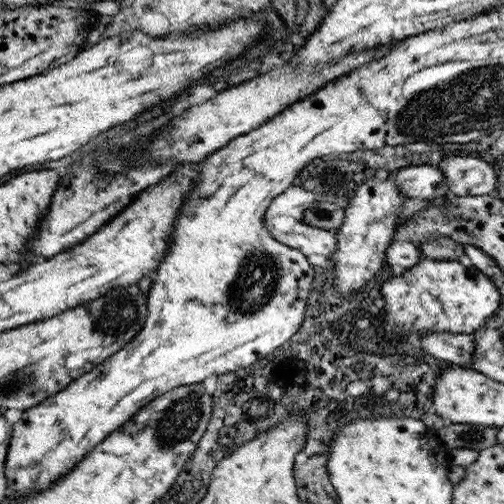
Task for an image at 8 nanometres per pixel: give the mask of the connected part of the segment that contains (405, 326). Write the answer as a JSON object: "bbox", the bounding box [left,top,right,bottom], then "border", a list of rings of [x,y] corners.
{"bbox":[380,257,501,338],"border":[[[420,257],[412,268],[391,272],[380,290],[386,302],[383,324],[388,338],[423,332],[472,334],[498,310],[501,298],[493,281],[465,259]]]}

